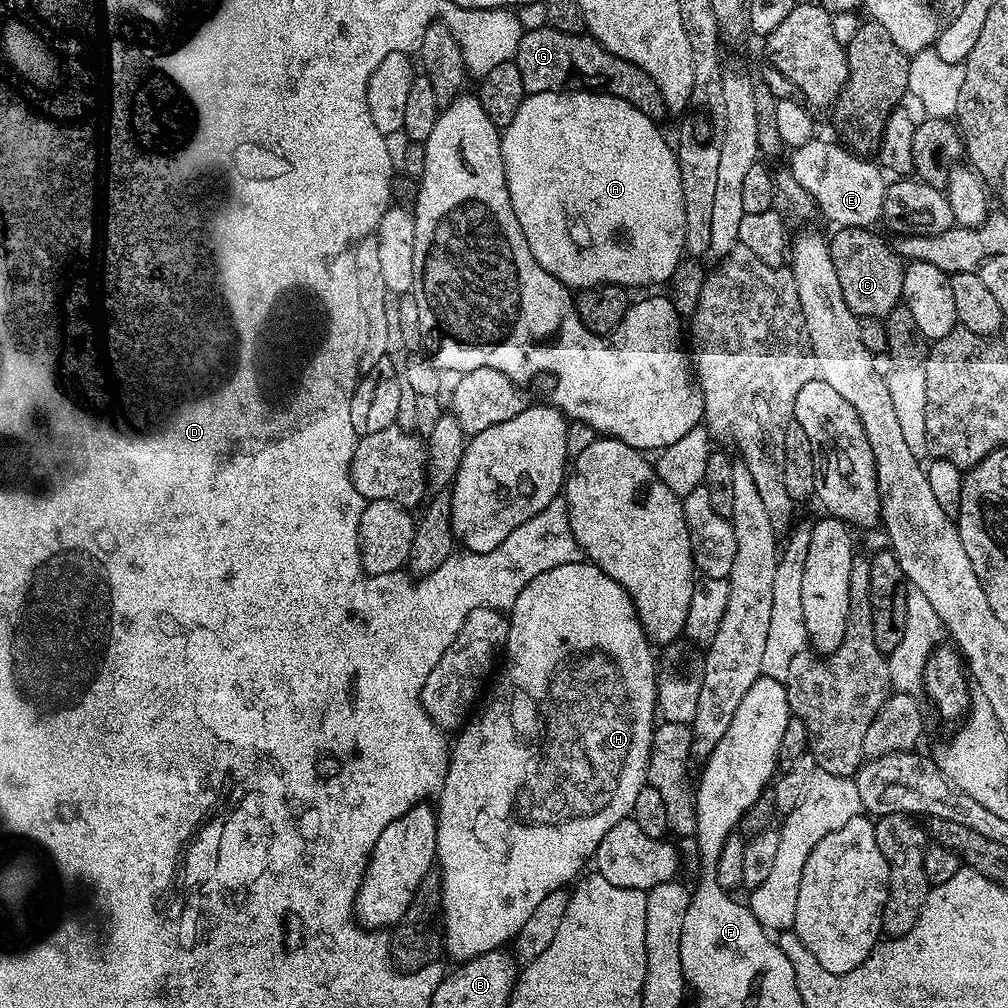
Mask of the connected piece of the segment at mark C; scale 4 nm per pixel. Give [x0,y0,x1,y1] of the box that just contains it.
[828,228,905,316]

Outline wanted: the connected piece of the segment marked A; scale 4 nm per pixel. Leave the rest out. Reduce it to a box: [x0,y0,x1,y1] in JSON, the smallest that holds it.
[500,90,686,290]

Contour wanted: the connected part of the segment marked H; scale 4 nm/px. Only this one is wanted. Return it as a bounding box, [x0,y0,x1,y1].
[435,562,658,962]

